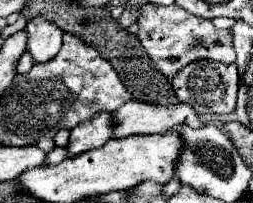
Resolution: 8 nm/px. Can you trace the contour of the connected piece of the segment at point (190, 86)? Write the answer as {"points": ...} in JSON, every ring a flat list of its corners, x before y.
{"points":[[199,59,185,65,172,79,171,84,179,101,189,103,197,113,231,113,237,101,237,65,211,59]]}

